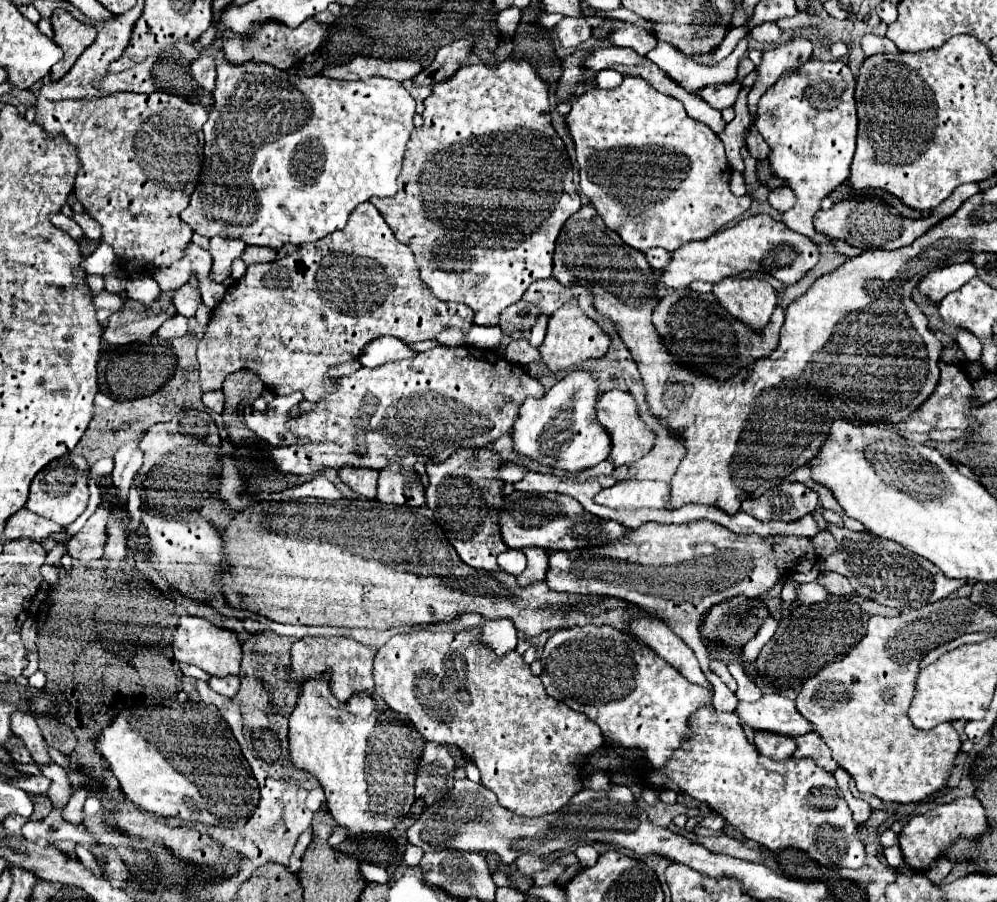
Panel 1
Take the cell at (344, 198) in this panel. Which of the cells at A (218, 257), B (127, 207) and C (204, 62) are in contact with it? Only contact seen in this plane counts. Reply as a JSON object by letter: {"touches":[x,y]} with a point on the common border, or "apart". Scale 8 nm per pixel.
{"A":{"touches":[230,238]},"B":{"touches":[198,178]},"C":{"touches":[216,71]}}

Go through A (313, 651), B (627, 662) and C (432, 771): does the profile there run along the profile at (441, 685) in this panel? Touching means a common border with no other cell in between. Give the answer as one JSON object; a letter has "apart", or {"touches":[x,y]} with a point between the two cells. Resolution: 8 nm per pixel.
{"A":{"touches":[372,673]},"B":{"touches":[571,707]},"C":{"touches":[438,742]}}

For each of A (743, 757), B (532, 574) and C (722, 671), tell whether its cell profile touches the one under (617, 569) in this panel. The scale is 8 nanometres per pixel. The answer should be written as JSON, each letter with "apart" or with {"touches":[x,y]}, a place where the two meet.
{"A":{"touches":[718,710]},"B":{"touches":[547,567]},"C":{"touches":[719,677]}}

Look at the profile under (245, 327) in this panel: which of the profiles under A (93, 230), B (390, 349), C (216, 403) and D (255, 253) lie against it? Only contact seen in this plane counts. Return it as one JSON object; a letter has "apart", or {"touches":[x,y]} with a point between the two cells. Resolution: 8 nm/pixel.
{"A":"apart","B":{"touches":[382,336]},"C":{"touches":[211,389]},"D":{"touches":[267,261]}}

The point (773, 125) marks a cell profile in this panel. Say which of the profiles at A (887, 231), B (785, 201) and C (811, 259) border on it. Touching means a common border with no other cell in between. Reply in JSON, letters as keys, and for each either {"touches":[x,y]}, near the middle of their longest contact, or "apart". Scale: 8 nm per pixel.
{"A":{"touches":[813,223]},"B":{"touches":[795,199]},"C":{"touches":[794,230]}}

